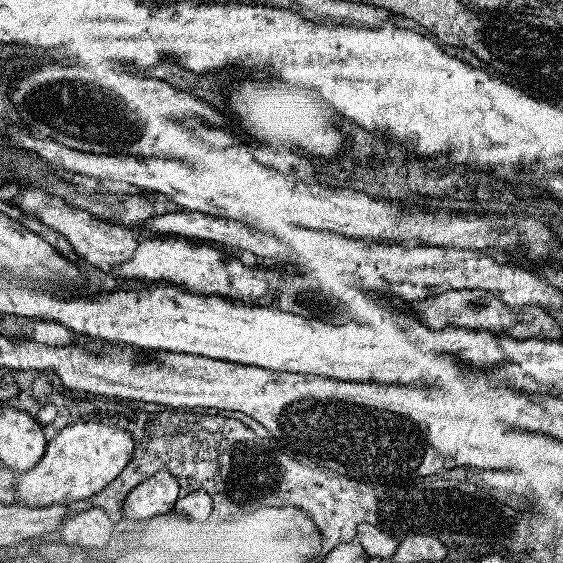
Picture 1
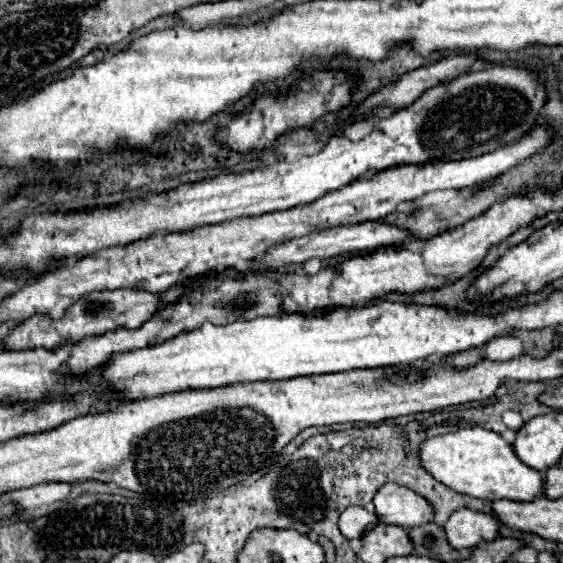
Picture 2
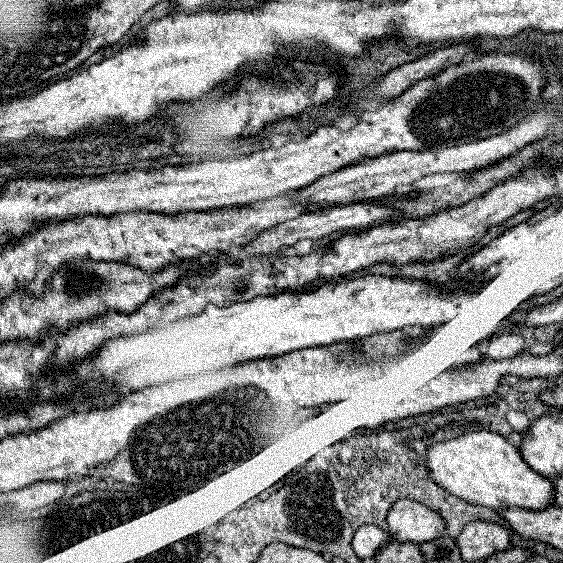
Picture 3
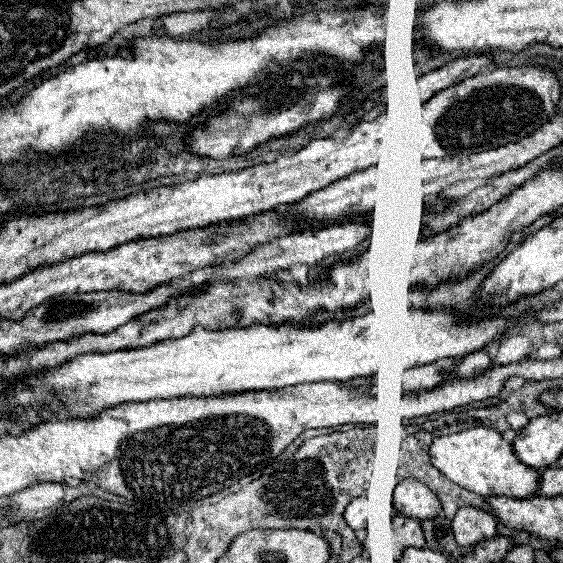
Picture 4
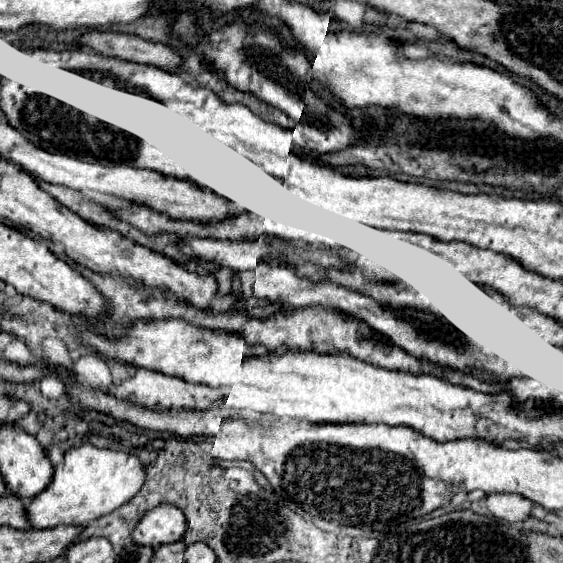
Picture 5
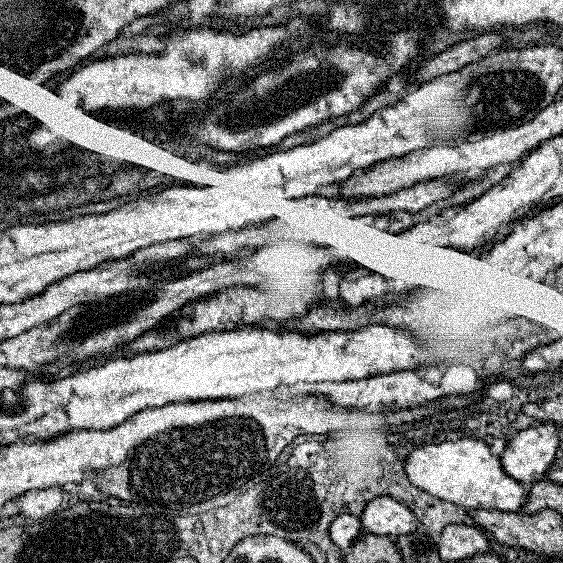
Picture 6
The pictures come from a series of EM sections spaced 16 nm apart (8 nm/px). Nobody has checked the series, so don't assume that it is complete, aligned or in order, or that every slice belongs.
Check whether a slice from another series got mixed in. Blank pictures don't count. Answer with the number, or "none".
none

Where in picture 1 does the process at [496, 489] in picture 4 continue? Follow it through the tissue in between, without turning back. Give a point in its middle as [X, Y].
[83, 459]

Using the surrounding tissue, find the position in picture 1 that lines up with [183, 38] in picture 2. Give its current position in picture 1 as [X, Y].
[386, 39]

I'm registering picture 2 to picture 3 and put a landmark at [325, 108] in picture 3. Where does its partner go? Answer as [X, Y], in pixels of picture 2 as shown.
[340, 116]

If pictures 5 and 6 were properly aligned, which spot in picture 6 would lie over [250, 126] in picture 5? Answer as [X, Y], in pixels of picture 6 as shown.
[331, 148]

